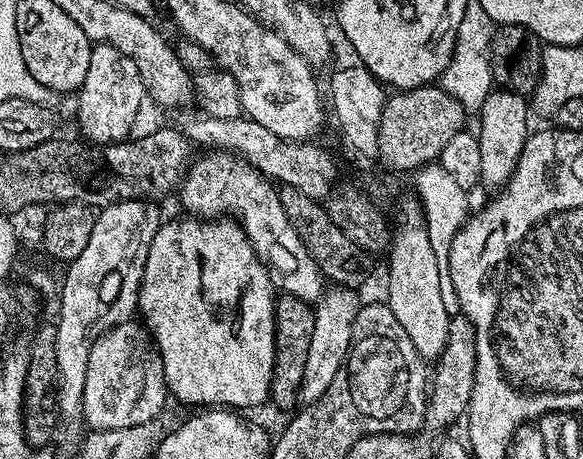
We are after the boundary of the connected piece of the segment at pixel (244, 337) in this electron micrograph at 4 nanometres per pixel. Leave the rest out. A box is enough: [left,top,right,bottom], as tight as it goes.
[138,218,277,410]

